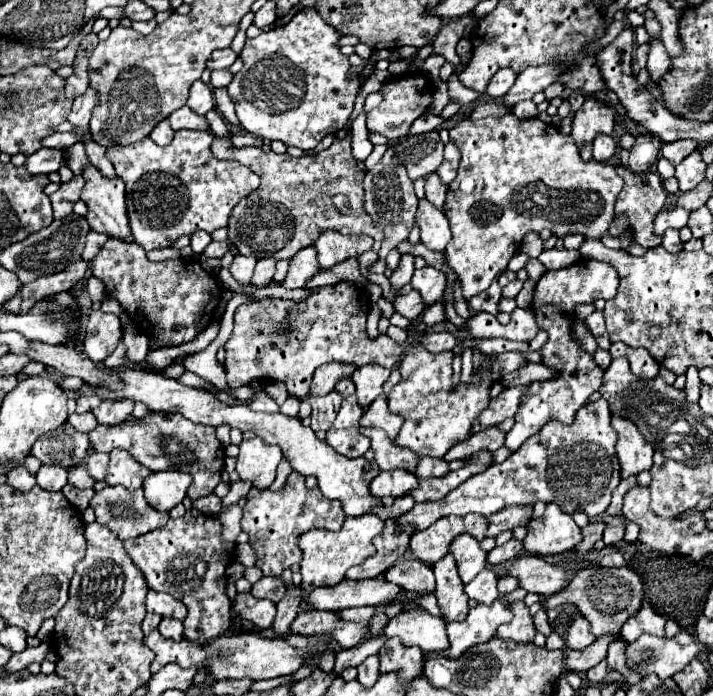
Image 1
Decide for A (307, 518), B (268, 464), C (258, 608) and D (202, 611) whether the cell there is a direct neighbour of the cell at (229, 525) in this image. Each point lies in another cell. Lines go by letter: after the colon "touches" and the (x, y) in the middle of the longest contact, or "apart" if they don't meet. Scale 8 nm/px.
A: touches (240, 520)
B: apart
C: apart
D: touches (222, 531)

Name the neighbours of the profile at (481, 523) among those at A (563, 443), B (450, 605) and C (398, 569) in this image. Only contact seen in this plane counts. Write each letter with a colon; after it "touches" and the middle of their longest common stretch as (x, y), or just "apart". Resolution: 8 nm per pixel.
A: touches (450, 515)
B: touches (439, 559)
C: touches (423, 561)

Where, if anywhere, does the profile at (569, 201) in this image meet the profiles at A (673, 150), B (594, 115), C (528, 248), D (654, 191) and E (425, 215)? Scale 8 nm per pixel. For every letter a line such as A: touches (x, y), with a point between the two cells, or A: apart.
A: apart
B: touches (574, 140)
C: touches (524, 235)
D: touches (621, 188)
E: touches (449, 227)

